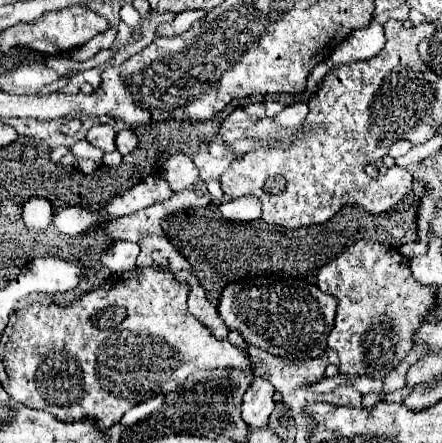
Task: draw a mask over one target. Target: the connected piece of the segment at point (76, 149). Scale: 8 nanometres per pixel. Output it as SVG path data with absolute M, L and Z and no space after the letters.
M80 140L80 142L78 142L78 144L74 144L70 150L72 150L72 154L74 154L76 158L96 160L98 164L102 162L102 156L104 156L104 152L102 152L102 150L98 150L98 148L94 148L92 144L88 144L88 140Z

